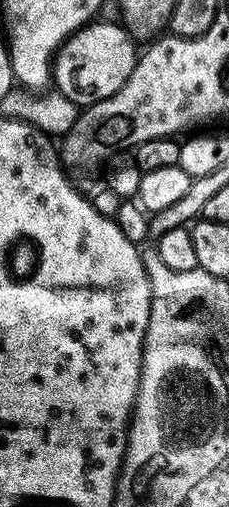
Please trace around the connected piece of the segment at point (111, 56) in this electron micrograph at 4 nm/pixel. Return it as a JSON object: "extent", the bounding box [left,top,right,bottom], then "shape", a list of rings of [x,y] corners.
{"extent":[50,19,138,107],"shape":[[[103,19],[93,20],[91,23],[80,26],[76,32],[60,44],[50,61],[50,81],[54,86],[55,92],[64,97],[77,107],[87,107],[98,103],[102,99],[110,99],[114,91],[130,79],[130,71],[134,71],[136,58],[138,56],[137,42],[133,40],[123,24],[115,21],[105,21]]]}

